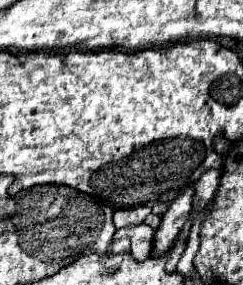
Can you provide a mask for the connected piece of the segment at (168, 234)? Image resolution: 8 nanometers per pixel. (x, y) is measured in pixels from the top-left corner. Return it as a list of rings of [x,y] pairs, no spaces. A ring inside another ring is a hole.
[[[189,187],[183,191],[183,195],[179,195],[169,209],[163,213],[161,225],[155,233],[153,239],[153,253],[151,257],[161,257],[175,241],[175,237],[179,235],[179,231],[183,229],[185,221],[191,217],[193,213],[193,197],[195,197],[195,189]]]

